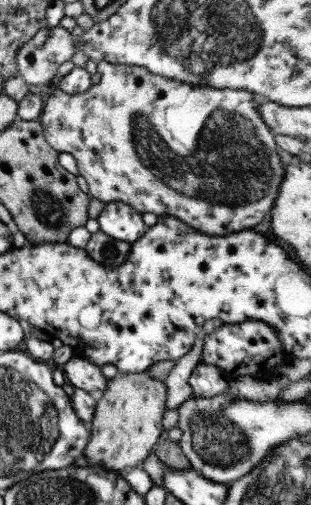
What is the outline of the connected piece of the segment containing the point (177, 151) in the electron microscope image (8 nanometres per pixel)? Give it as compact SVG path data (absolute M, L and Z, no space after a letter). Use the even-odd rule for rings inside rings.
M98 61L97 71L100 73L100 82L93 84L86 92L78 95L66 94L57 87L50 88L46 105L43 106L42 112L39 114L39 124L43 128L46 142L59 153L69 152L74 156L77 162L79 179L94 199L104 203L114 201L125 202L141 215L143 212L154 212L157 215L167 214L185 222L192 229L214 236L226 236L227 234L237 233L246 229L252 230L256 224L266 219L266 216L272 210L272 206L274 206L274 200L278 196L278 188L280 188L285 175L285 160L281 160L276 151L276 133L266 126L264 120L260 118L259 104L252 97L253 93L247 90L215 89L206 85L191 86L187 82L152 74L148 72L147 68L143 69L142 66L136 65L112 64L106 61ZM170 172L174 174L174 178L198 176L200 184L198 184L198 188L194 186L194 196L192 196L192 192L184 194L184 192L178 192L178 190L170 188L168 182L162 178L164 174L170 174Z

